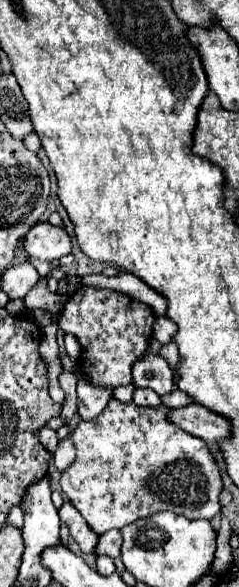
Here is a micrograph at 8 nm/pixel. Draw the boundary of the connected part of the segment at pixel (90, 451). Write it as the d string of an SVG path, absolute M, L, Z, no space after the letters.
M111 399L99 417L81 421L71 433L77 447L77 459L61 473L61 491L95 533L101 535L109 529L121 529L137 519L155 515L157 511L173 511L187 519L213 519L221 513L219 493L223 483L207 443L169 423L167 413L169 409L163 405L139 407L135 403Z

